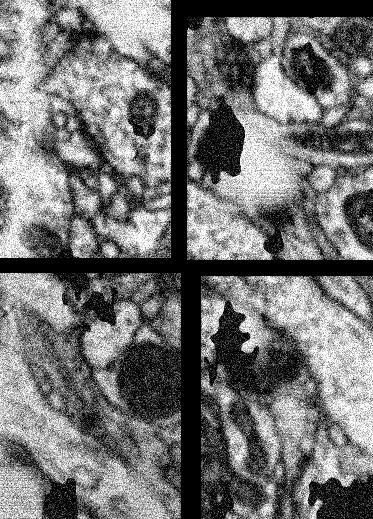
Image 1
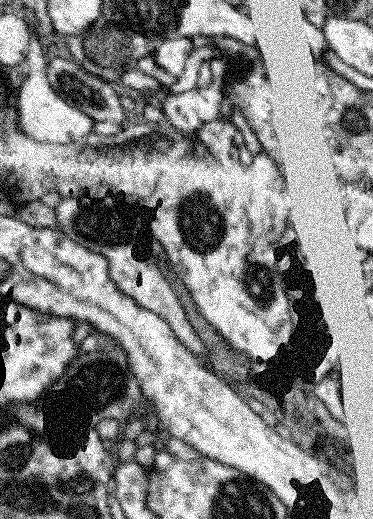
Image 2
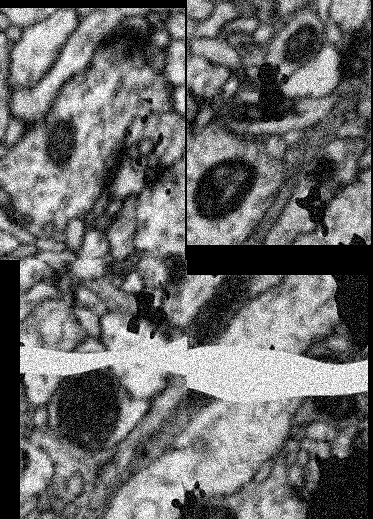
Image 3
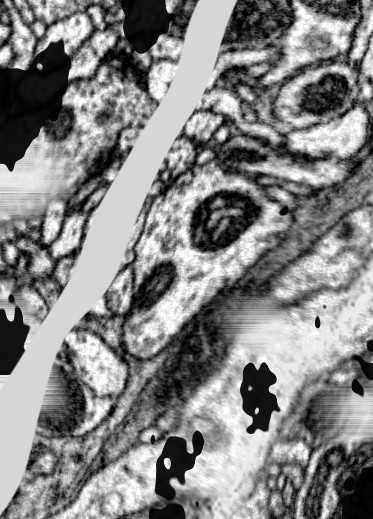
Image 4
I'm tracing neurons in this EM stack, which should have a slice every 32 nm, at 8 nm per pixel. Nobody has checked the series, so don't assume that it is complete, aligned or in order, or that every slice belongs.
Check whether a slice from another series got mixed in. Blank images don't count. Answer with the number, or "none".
none

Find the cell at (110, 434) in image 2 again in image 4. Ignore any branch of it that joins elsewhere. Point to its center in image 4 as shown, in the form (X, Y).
(295, 452)

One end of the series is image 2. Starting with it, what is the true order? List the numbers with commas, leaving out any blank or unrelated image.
2, 1, 3, 4

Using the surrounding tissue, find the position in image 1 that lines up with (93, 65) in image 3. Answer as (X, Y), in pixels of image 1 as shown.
(110, 53)

